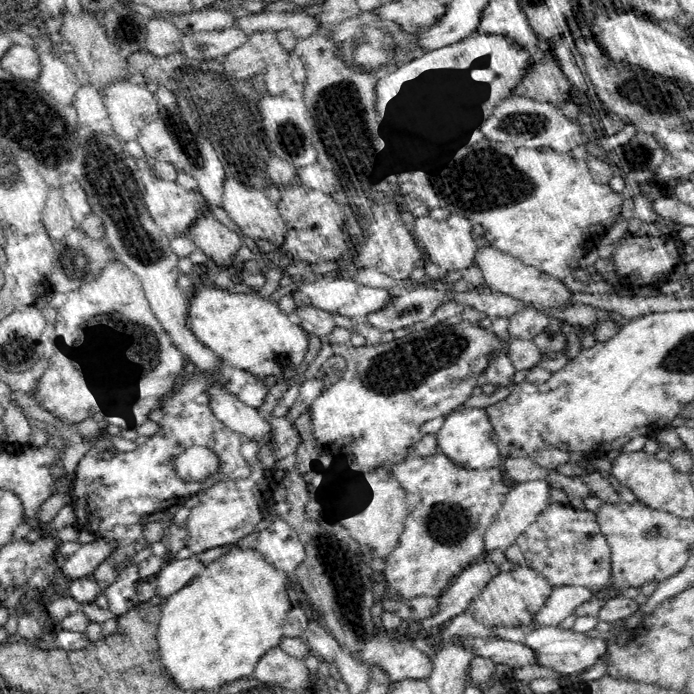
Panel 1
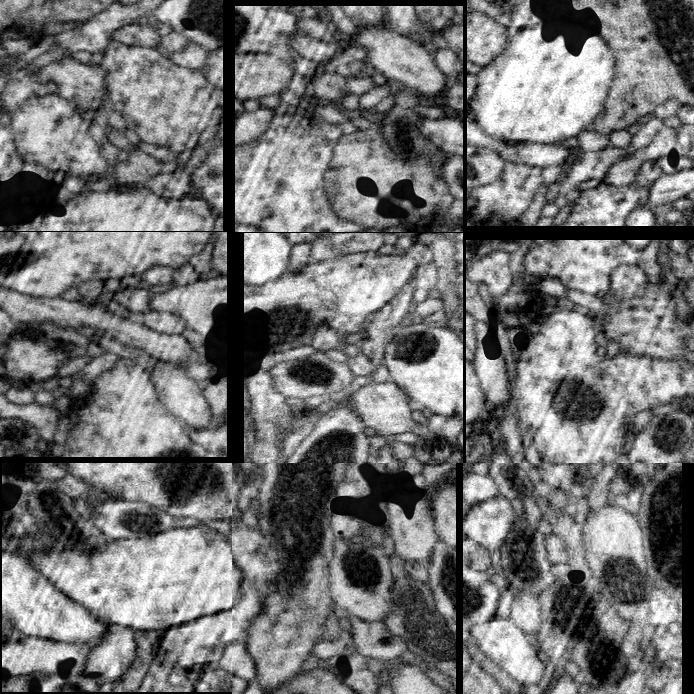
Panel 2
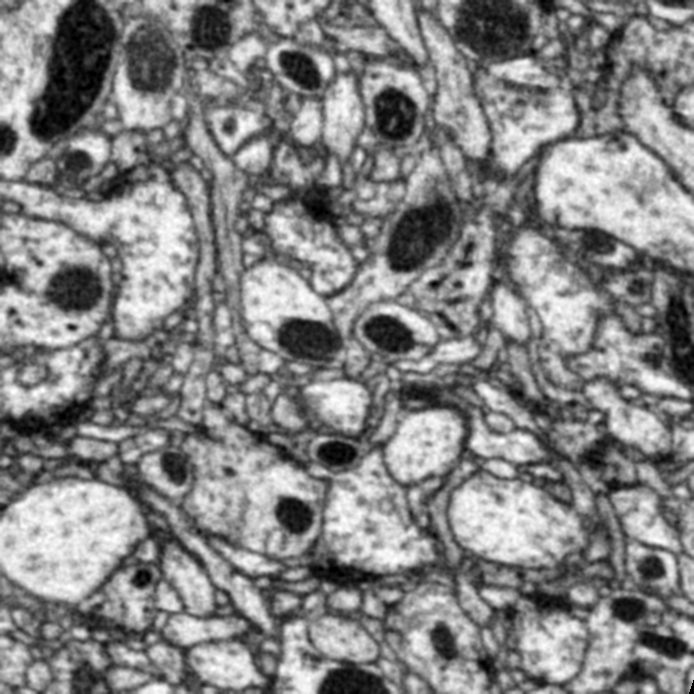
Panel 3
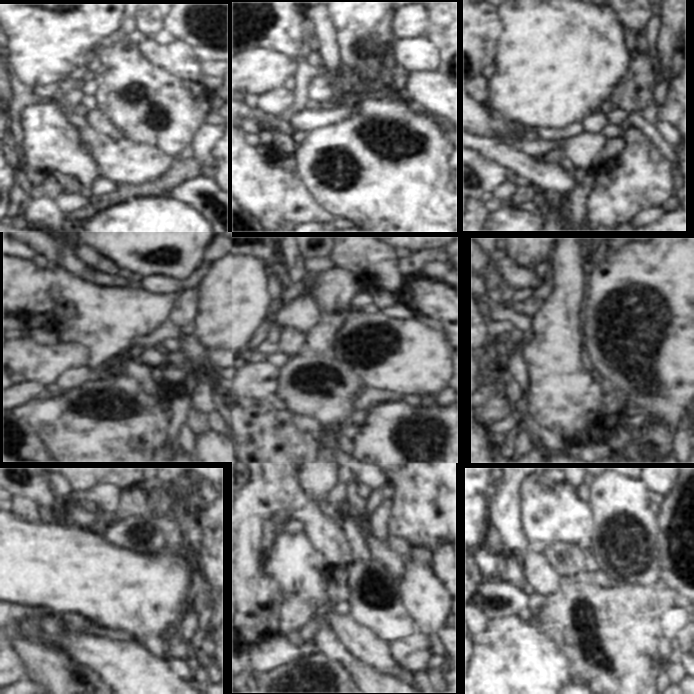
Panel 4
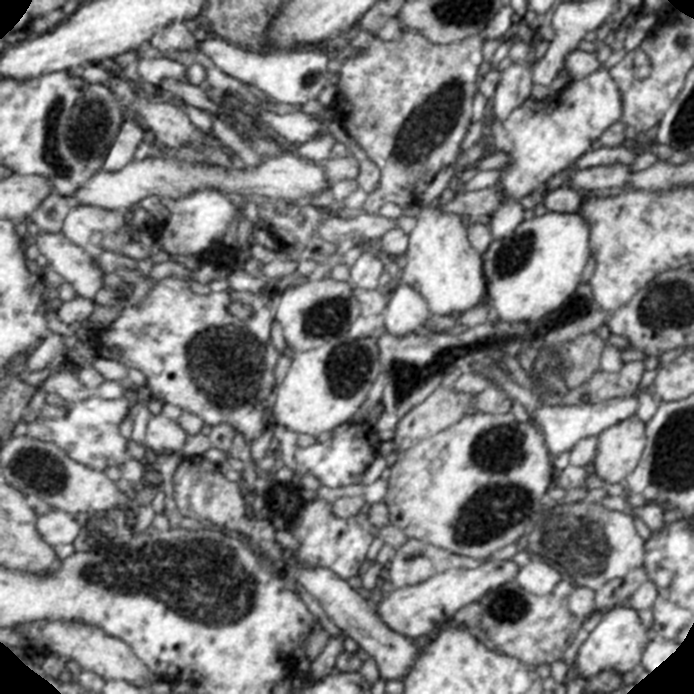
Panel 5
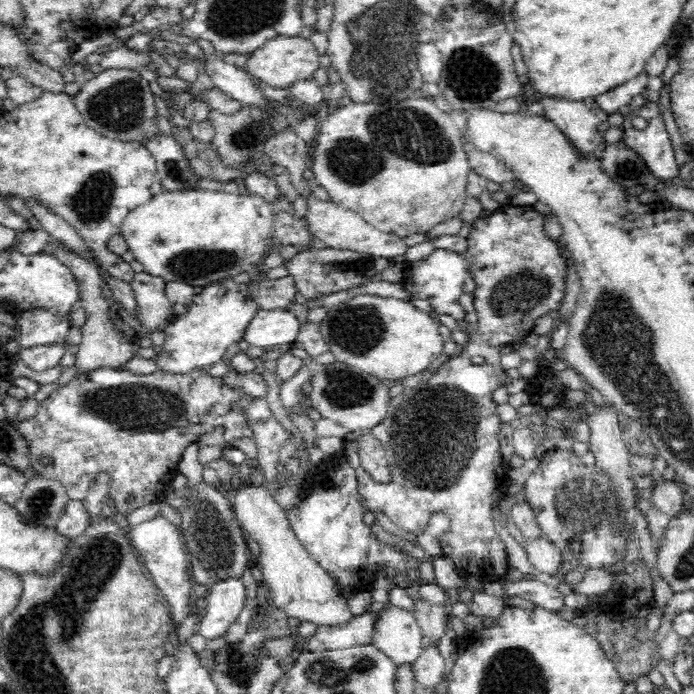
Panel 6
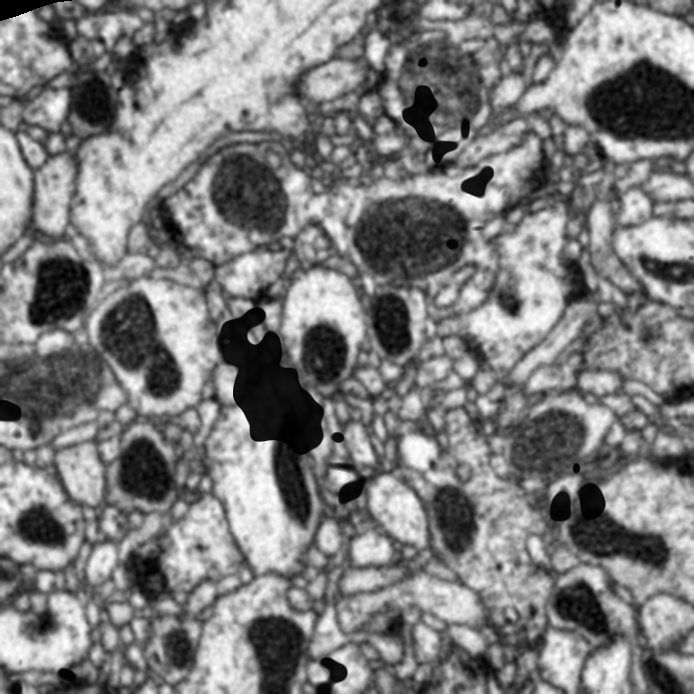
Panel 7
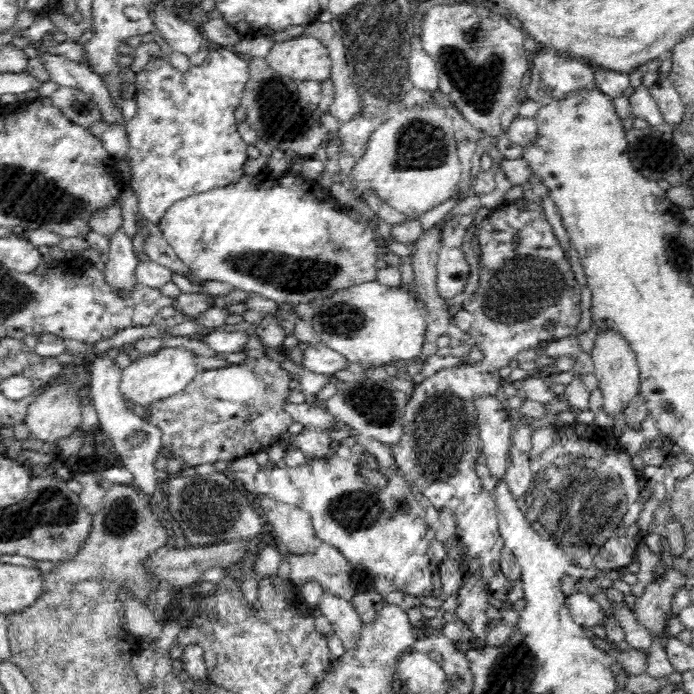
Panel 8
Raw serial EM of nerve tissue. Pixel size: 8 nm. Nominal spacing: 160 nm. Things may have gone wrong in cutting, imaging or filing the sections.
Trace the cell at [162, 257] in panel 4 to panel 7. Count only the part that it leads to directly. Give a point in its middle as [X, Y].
[256, 457]

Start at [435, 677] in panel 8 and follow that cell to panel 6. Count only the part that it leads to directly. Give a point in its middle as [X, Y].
[397, 632]

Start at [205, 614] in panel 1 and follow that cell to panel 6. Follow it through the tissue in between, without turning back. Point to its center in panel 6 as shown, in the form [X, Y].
[579, 37]

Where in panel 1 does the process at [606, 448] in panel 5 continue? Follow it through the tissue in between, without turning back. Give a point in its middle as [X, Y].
[512, 597]

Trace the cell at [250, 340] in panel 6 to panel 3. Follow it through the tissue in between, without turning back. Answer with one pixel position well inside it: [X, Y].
[343, 405]

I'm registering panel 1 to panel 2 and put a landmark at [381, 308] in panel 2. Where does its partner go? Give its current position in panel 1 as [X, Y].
[334, 391]

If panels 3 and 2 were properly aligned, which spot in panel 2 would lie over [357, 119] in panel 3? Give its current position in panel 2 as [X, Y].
[404, 566]

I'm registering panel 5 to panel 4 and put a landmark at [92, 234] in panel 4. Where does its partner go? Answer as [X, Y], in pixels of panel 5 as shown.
[585, 199]

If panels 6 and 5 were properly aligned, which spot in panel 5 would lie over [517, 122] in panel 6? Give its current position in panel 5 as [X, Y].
[436, 615]

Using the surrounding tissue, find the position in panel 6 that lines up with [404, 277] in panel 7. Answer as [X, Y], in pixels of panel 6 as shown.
[401, 420]

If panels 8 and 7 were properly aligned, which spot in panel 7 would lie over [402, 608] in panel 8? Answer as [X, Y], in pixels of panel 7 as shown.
[586, 229]

